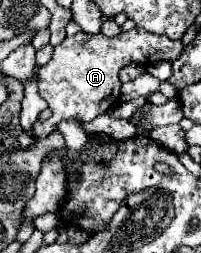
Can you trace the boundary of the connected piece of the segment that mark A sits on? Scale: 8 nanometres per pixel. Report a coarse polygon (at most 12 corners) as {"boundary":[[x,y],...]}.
{"boundary":[[140,28],[66,36],[38,68],[52,116],[90,122],[120,98],[118,72],[174,62],[182,40]]}

